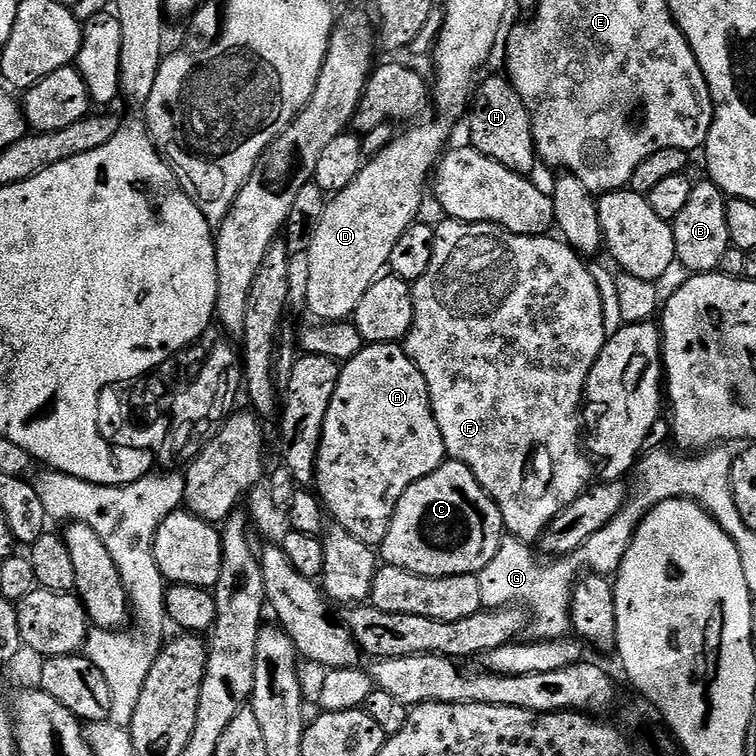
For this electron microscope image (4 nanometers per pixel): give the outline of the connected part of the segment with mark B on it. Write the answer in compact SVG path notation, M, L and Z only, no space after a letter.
M707 178L701 180L701 184L693 183L686 206L671 221L671 226L679 267L689 268L687 271L692 274L712 274L719 269L722 256L730 247L726 222L728 200L717 184Z

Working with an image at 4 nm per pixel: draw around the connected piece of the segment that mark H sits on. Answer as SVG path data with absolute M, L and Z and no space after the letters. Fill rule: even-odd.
M503 75L486 76L479 81L475 89L470 115L467 117L471 147L486 154L486 158L494 158L494 162L502 162L502 166L514 170L520 176L531 177L536 164L538 165L538 157L532 133L532 119L526 110L526 102L522 102L511 80Z

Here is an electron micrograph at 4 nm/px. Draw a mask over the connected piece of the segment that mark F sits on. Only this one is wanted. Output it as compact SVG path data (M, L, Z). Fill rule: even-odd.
M447 218L441 221L441 224L435 225L436 241L434 258L430 258L430 270L426 270L426 274L415 281L412 289L414 318L412 329L404 337L402 347L418 366L418 370L422 370L422 378L426 378L432 413L438 422L438 430L442 430L445 453L466 465L474 478L478 478L480 485L498 506L509 537L536 542L549 522L562 514L562 510L566 510L566 506L570 506L570 502L574 502L574 498L582 495L593 483L594 464L582 447L582 405L586 400L588 375L604 348L604 341L609 337L603 321L602 295L595 285L589 265L580 253L555 235L519 236L506 231L499 224L464 224L461 220Z

